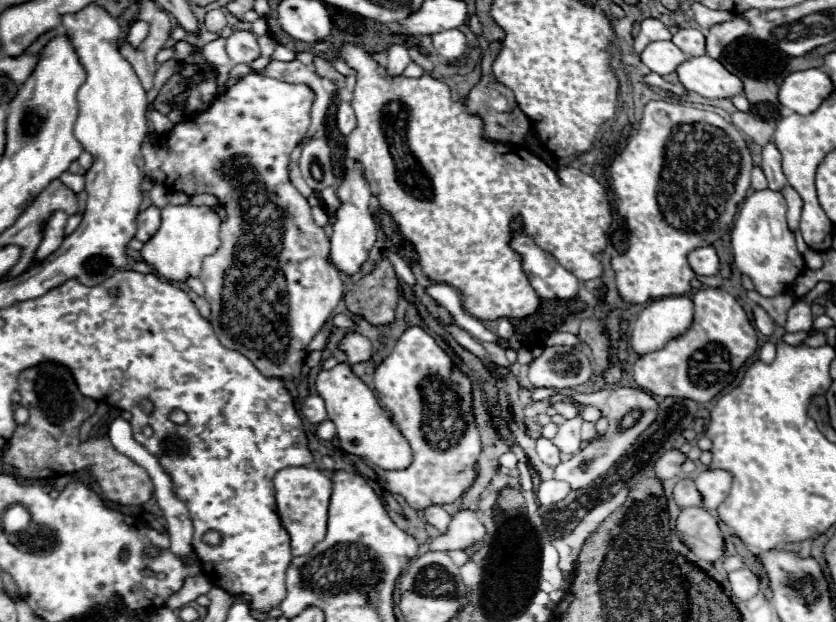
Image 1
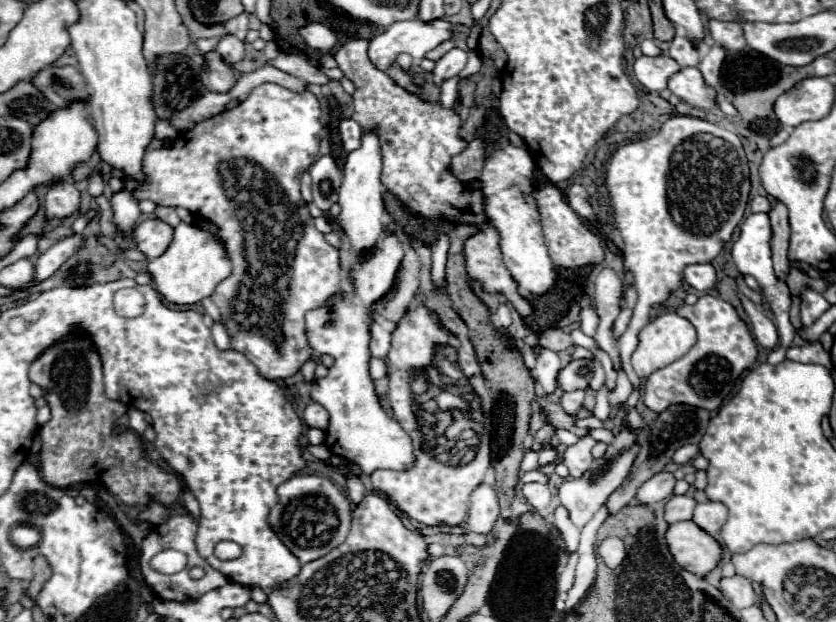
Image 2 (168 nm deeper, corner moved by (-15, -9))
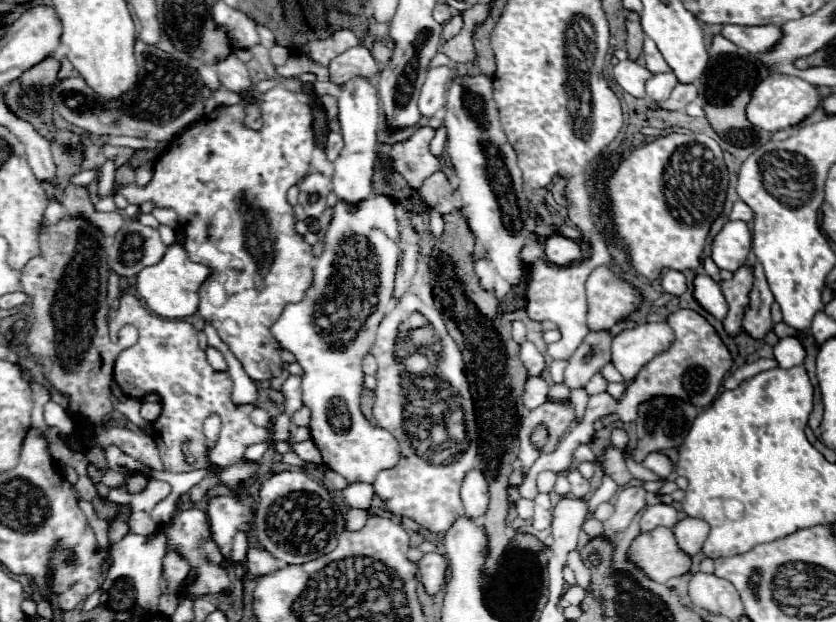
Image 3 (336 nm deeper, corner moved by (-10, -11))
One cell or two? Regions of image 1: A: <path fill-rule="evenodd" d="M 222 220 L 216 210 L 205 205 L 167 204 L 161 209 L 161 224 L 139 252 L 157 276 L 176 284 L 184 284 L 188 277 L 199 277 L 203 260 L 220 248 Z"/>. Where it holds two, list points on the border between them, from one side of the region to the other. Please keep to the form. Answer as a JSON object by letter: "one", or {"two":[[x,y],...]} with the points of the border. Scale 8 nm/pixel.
{"A":"one"}

